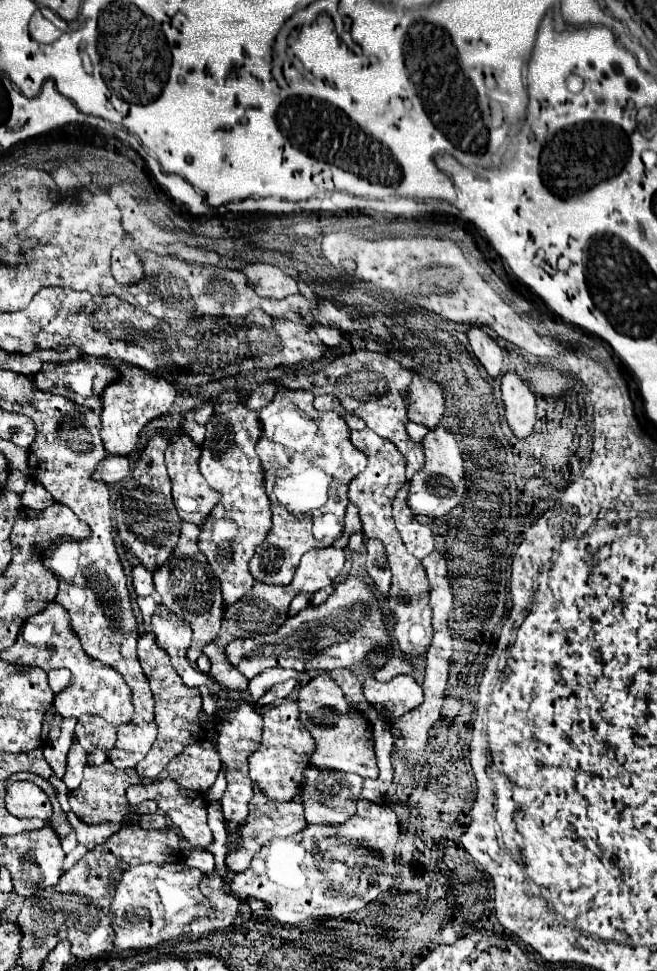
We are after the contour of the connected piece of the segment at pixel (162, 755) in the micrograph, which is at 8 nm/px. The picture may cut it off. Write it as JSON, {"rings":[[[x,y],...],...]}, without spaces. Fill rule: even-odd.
{"rings":[[[141,635],[141,639],[139,639],[139,655],[141,655],[141,665],[147,673],[147,679],[155,685],[155,689],[151,689],[151,691],[155,697],[155,723],[157,723],[159,733],[157,733],[157,739],[155,739],[151,751],[145,755],[143,761],[137,763],[135,769],[137,769],[139,777],[155,781],[175,755],[179,755],[187,745],[203,741],[205,731],[199,725],[201,691],[195,687],[191,689],[191,687],[183,685],[183,681],[179,679],[179,675],[171,667],[167,653],[161,649],[153,649],[151,641],[147,637],[151,637],[151,635]]]}

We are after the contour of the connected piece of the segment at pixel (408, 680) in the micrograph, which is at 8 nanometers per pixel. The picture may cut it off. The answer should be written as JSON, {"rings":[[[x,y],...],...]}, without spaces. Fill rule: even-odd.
{"rings":[[[397,675],[387,683],[377,681],[375,677],[365,677],[363,693],[367,703],[371,703],[385,719],[395,719],[423,701],[421,685],[409,675]]]}

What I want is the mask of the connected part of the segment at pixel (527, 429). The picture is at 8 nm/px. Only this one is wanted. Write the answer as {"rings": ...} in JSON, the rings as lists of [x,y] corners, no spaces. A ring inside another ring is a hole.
{"rings":[[[507,371],[501,379],[501,399],[505,403],[505,419],[517,439],[527,439],[535,425],[535,395],[523,379]]]}

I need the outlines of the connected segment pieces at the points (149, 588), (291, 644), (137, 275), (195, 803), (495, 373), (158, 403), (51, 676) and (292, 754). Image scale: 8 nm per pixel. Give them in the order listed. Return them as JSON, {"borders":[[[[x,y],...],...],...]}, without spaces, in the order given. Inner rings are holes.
{"borders":[[[[137,565],[135,569],[133,569],[133,587],[135,587],[135,593],[139,595],[139,597],[145,597],[145,595],[151,595],[153,591],[155,591],[155,587],[153,587],[153,575],[147,571],[147,569],[143,569],[143,565]]],[[[347,577],[337,583],[335,591],[327,597],[325,603],[321,603],[319,607],[307,607],[307,609],[299,611],[295,617],[289,617],[275,633],[259,635],[259,637],[251,637],[251,639],[233,639],[233,643],[227,645],[227,659],[247,679],[253,679],[269,667],[285,667],[285,669],[297,669],[297,671],[349,667],[353,663],[361,661],[375,645],[383,645],[383,647],[391,645],[387,629],[381,621],[381,607],[377,605],[375,595],[367,589],[365,583],[361,583],[357,577]]],[[[115,247],[111,257],[111,271],[119,283],[135,283],[143,277],[141,261],[127,247]]],[[[161,779],[157,783],[149,783],[149,785],[129,787],[127,789],[127,799],[129,799],[131,805],[139,805],[143,799],[155,801],[159,811],[179,829],[179,833],[187,839],[187,843],[193,849],[205,849],[213,841],[211,829],[207,825],[207,803],[205,803],[205,797],[201,793],[189,791],[185,787],[179,787],[173,779]]],[[[479,327],[471,329],[467,333],[467,337],[469,337],[469,345],[471,345],[475,357],[485,367],[485,371],[493,379],[501,377],[501,373],[503,373],[503,351],[495,343],[495,339],[489,333],[485,333],[483,329],[479,329]]],[[[119,365],[119,369],[121,369],[121,379],[107,385],[101,393],[101,401],[103,401],[101,439],[111,455],[129,455],[139,451],[139,437],[143,427],[171,409],[175,401],[175,387],[165,379],[141,371],[139,367]]],[[[53,669],[47,673],[48,683],[52,691],[57,694],[62,691],[71,680],[71,672],[66,669]]],[[[283,703],[279,707],[271,707],[263,715],[263,739],[249,755],[249,776],[259,783],[259,787],[271,797],[279,801],[291,801],[299,785],[303,783],[303,769],[309,765],[309,757],[315,749],[315,741],[307,733],[307,729],[299,723],[299,707],[297,703]]]]}

